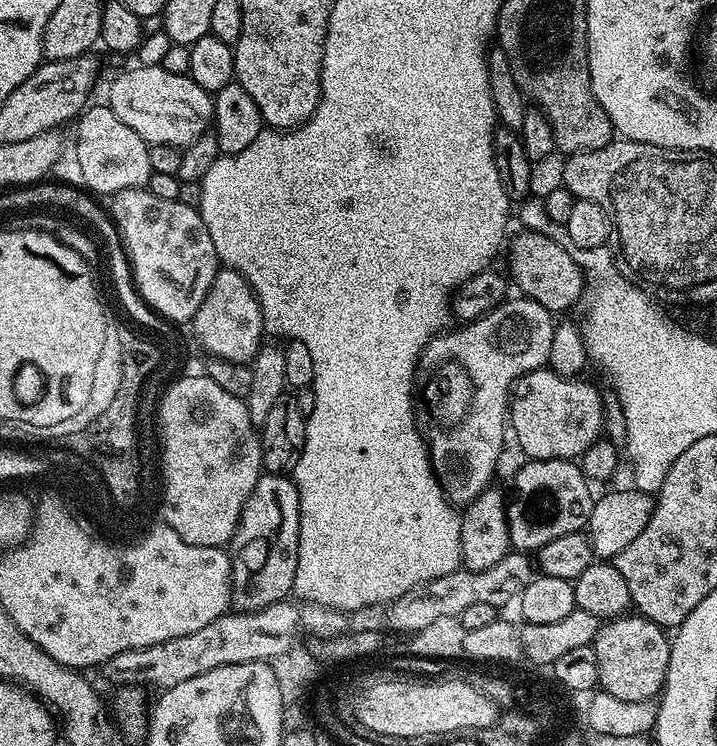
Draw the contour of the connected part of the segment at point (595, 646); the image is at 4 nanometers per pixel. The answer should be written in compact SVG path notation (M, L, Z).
M625 614L601 623L591 648L597 656L599 687L623 702L653 701L661 695L670 662L670 636L653 620Z

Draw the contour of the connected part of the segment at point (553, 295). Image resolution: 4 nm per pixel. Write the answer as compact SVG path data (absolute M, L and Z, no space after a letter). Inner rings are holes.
M523 230L513 238L508 248L508 272L511 283L515 287L517 284L527 299L546 306L546 310L553 314L574 307L580 295L586 292L584 269L572 261L570 254L550 237L529 230Z

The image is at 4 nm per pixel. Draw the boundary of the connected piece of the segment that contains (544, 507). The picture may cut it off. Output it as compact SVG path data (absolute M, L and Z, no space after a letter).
M529 459L516 472L516 481L512 484L512 496L507 501L508 509L508 533L510 534L510 545L515 551L535 553L546 542L558 538L562 534L581 531L587 525L594 495L592 496L593 485L585 478L584 472L580 469L575 459L570 460L533 460Z

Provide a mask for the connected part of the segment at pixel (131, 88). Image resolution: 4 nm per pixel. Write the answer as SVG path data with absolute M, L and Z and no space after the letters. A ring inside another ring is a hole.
M161 66L135 67L113 78L106 104L148 145L165 144L183 150L213 127L213 93L202 90L191 76L172 74Z

